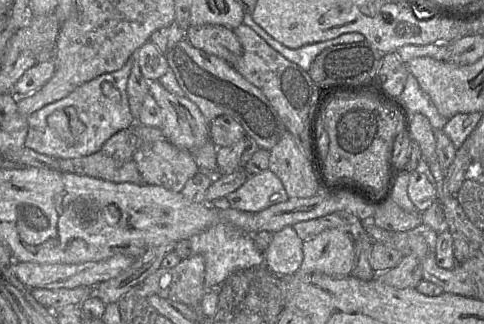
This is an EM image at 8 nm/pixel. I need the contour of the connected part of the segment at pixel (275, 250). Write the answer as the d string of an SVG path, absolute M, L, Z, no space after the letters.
M287 226L272 235L264 253L265 266L277 275L292 275L303 262L303 243L293 226Z

